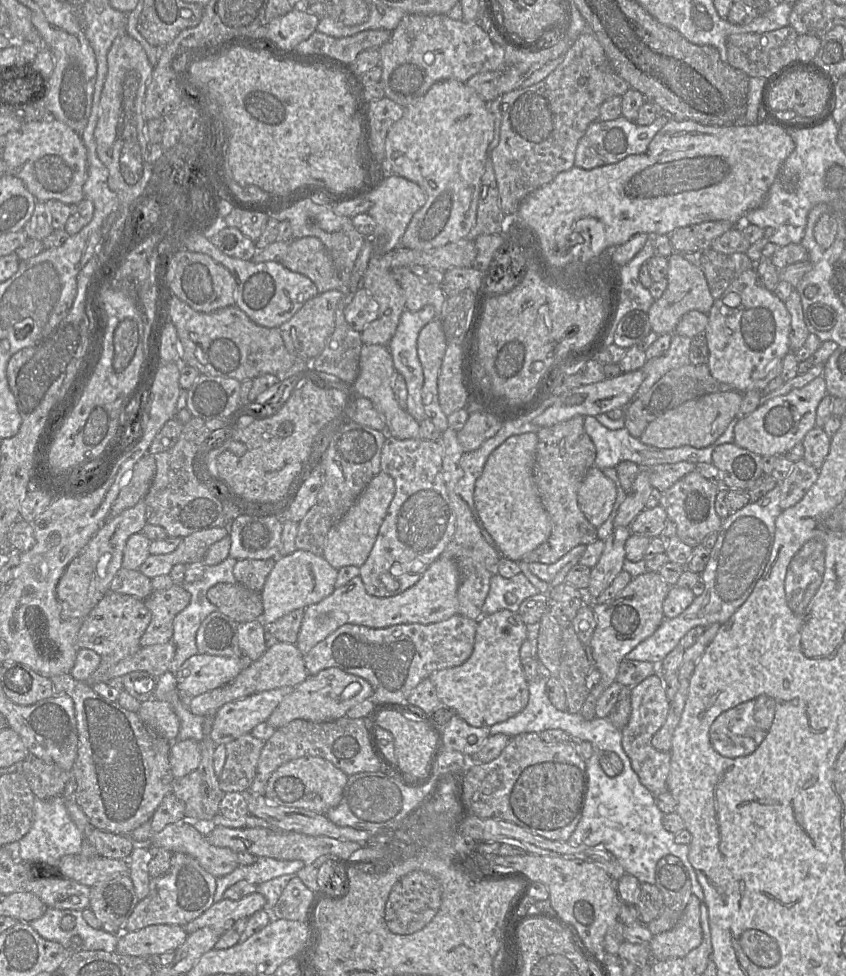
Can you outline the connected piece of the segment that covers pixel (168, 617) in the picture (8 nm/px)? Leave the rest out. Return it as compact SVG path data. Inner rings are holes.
M173 585L167 590L153 591L143 600L151 613L151 620L144 634L140 638L140 647L148 647L157 644L166 644L172 641L173 620L175 616L185 609L190 603L191 595L181 585Z

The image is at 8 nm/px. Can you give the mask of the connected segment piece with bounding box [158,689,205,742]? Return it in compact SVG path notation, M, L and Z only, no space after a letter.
M177 689L165 695L165 699L158 700L167 701L180 720L180 729L176 740L193 739L197 742L203 740L203 723L205 717L192 714L188 709L188 705L182 701Z

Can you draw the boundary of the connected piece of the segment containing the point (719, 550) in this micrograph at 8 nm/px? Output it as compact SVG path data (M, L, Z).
M778 483L757 501L749 502L723 519L716 544L710 551L709 561L701 573L701 580L705 584L703 593L695 597L691 605L679 616L664 617L658 629L639 643L624 659L649 661L659 665L692 628L707 628L714 623L727 622L747 600L765 572L774 543L775 522L781 512Z

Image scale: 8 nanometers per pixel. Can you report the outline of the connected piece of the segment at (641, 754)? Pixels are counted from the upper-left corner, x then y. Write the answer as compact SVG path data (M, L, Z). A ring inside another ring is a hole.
M654 673L631 688L631 715L622 731L622 747L631 760L640 782L653 794L669 791L667 779L670 773L671 753L659 751L652 745L652 737L664 725L670 701L667 698L661 673Z

